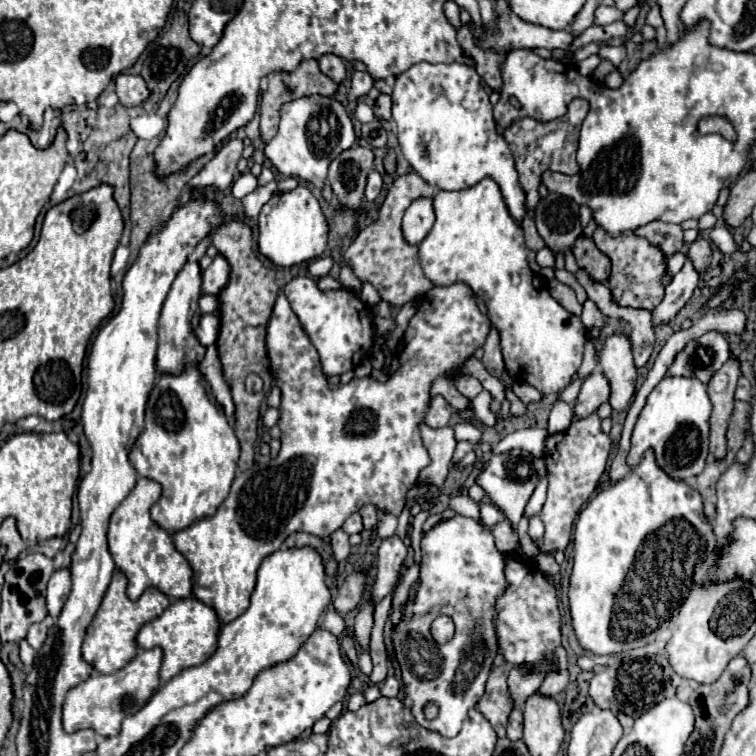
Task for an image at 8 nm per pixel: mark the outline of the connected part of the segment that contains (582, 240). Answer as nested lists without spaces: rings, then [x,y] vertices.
[[[580,234],[572,248],[572,254],[574,254],[578,266],[584,268],[596,282],[606,282],[608,272],[610,272],[610,260],[604,252],[600,252],[596,248],[592,238]]]

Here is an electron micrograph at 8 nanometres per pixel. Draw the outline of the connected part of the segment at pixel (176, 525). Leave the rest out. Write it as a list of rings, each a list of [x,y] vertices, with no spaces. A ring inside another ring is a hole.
[[[186,366],[178,376],[160,376],[148,398],[146,428],[130,452],[138,476],[162,484],[162,496],[152,506],[152,520],[174,534],[212,516],[230,492],[238,456],[238,438],[198,368]]]

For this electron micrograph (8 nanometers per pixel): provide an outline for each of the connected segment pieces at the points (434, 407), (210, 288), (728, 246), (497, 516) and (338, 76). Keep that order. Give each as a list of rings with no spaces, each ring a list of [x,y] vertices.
[[[432,396],[424,422],[430,428],[442,428],[442,426],[448,426],[450,416],[452,416],[452,406],[442,396]]]
[[[216,254],[212,264],[202,272],[202,296],[206,296],[206,294],[216,296],[228,282],[228,274],[230,274],[228,262],[224,260],[224,256]]]
[[[714,226],[712,230],[710,230],[710,240],[718,246],[718,250],[720,252],[724,252],[724,254],[732,254],[734,250],[738,250],[738,244],[734,242],[734,238],[732,238],[732,234],[730,234],[730,230],[726,228],[726,226]]]
[[[486,502],[480,504],[480,518],[482,518],[484,526],[496,526],[498,522],[504,520],[502,512],[494,504],[486,504]]]
[[[324,54],[324,56],[318,60],[318,64],[320,64],[320,70],[322,70],[328,78],[332,78],[336,84],[340,84],[340,82],[344,80],[344,76],[346,76],[346,66],[344,66],[344,60],[342,60],[340,56],[336,56],[336,54]]]

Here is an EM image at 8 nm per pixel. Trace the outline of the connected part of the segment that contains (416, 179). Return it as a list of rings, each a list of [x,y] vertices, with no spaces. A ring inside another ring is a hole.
[[[416,172],[404,174],[398,180],[394,180],[382,208],[380,208],[380,218],[376,224],[368,226],[358,234],[358,238],[344,250],[342,254],[342,264],[350,266],[352,272],[362,280],[370,282],[382,300],[390,302],[392,306],[402,306],[406,302],[416,300],[418,296],[426,294],[428,290],[434,288],[434,284],[424,276],[418,260],[416,260],[416,246],[408,244],[402,234],[402,216],[406,208],[420,196],[432,196],[434,188],[424,182]]]

